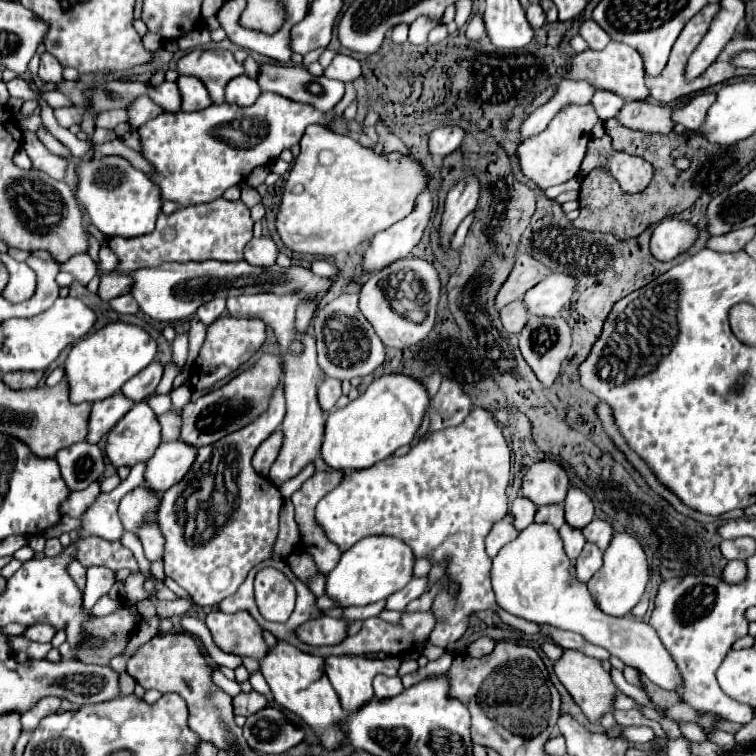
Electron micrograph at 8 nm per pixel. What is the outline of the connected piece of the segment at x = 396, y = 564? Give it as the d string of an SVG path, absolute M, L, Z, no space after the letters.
M376 535L376 537L366 537L364 541L352 545L348 551L342 553L338 565L328 573L326 593L328 597L336 599L340 607L368 605L400 591L412 579L414 579L412 549L406 543L402 543L402 539L398 537Z

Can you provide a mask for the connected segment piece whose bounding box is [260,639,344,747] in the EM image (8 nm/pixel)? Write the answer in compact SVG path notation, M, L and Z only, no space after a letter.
M278 639L276 645L270 647L268 653L260 659L260 671L274 695L274 701L280 707L300 715L310 727L314 727L316 733L320 735L320 743L324 747L336 747L340 743L336 723L340 719L344 719L344 713L342 713L338 695L326 677L322 657L304 653L298 647L294 647L292 643Z

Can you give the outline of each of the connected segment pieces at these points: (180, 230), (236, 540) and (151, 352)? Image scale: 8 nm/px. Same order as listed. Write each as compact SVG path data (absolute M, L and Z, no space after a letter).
M216 199L212 203L188 205L170 215L160 213L156 221L156 229L148 235L140 237L112 237L108 239L108 247L118 255L120 265L116 269L116 279L126 279L128 271L140 267L156 267L166 261L240 261L244 257L244 247L252 239L252 219L250 209L242 201L226 201Z
M280 381L276 397L272 399L272 407L262 415L262 419L256 419L256 423L242 427L240 431L234 431L232 435L212 445L200 447L198 457L192 469L186 473L186 477L162 495L158 523L166 537L164 569L168 577L172 577L180 587L184 587L190 593L196 605L218 605L228 595L234 595L236 589L244 583L248 571L264 559L272 557L272 549L278 537L278 513L284 499L278 487L270 483L268 477L254 471L252 455L258 449L258 445L280 427L284 413L284 385Z
M108 323L106 327L86 335L72 349L64 363L66 379L70 383L70 399L74 403L100 401L122 389L122 385L148 367L156 357L158 345L146 329L132 323Z

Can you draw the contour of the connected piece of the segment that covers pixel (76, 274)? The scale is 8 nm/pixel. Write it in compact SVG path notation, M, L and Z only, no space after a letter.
M74 255L72 259L68 259L66 263L59 265L60 272L70 273L76 281L80 281L82 285L88 285L92 281L92 277L96 275L96 265L92 263L90 255Z

